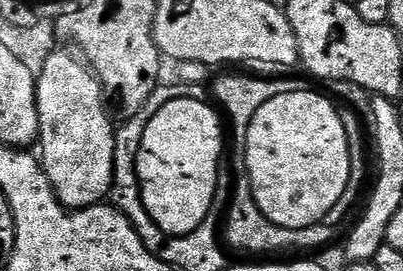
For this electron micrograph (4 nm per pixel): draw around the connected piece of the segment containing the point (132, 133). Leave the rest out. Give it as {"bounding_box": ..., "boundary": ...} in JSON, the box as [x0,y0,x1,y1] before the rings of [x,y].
{"bounding_box":[109,84,185,252],"boundary":[[[160,84],[155,87],[155,91],[138,107],[139,111],[128,120],[122,127],[121,125],[115,132],[115,159],[113,160],[113,184],[111,185],[111,193],[109,195],[110,205],[120,210],[129,220],[129,224],[137,232],[137,236],[141,236],[141,240],[145,244],[145,248],[149,248],[153,252],[159,252],[164,243],[165,235],[157,228],[157,224],[149,216],[149,212],[145,208],[145,204],[141,200],[141,192],[139,191],[139,177],[137,176],[137,156],[141,148],[141,136],[145,136],[145,128],[149,124],[149,120],[153,120],[153,116],[157,112],[161,112],[161,108],[165,104],[169,104],[174,98],[184,97],[185,90],[182,85],[166,86]]]}

